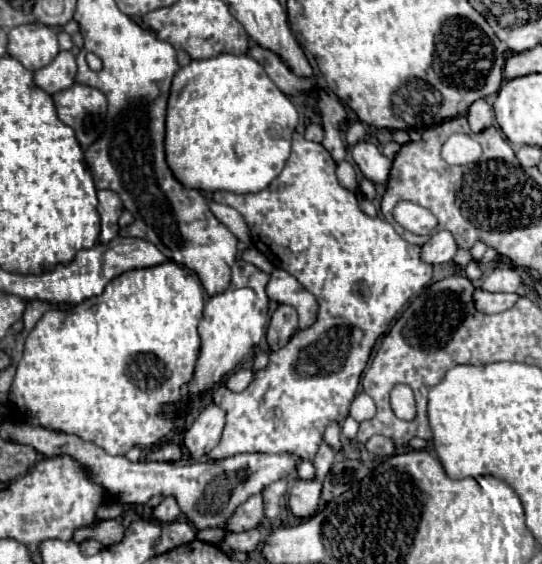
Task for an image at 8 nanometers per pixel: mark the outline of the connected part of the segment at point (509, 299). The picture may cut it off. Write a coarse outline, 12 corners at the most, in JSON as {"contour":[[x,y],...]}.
{"contour":[[473,293],[477,311],[501,313],[515,305],[517,293]]}

